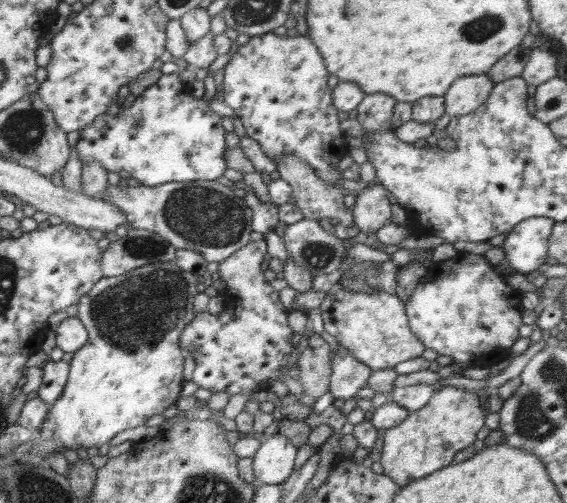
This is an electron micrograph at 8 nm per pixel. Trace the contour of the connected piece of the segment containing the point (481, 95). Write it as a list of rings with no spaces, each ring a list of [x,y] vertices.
[[[473,75],[454,80],[444,96],[446,114],[462,117],[471,114],[478,106],[486,104],[496,83],[488,75]]]

